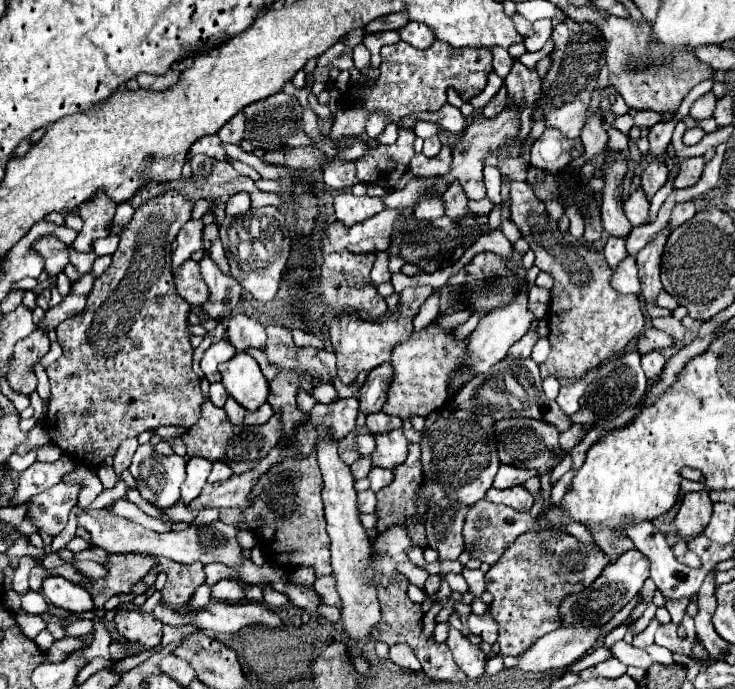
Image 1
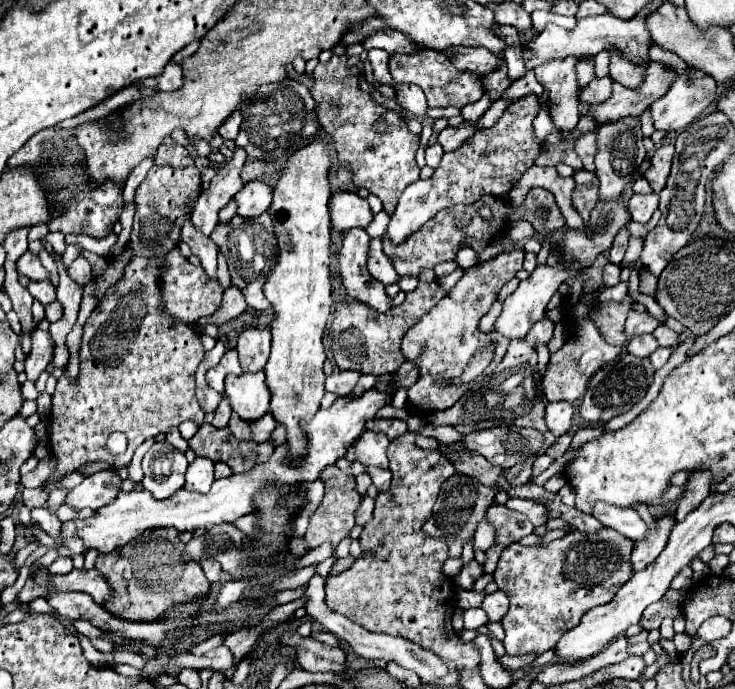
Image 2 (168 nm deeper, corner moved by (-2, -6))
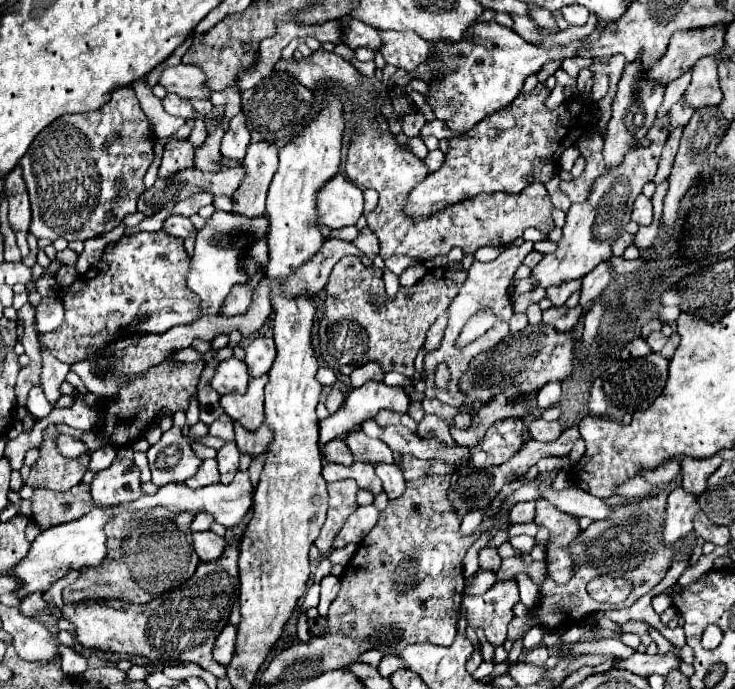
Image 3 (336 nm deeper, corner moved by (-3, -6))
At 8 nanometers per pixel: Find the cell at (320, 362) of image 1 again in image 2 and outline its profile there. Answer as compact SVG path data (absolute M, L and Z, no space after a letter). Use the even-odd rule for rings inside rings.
M336 368L332 372L332 376L326 378L326 392L338 394L338 396L348 396L354 390L354 386L356 386L360 376L362 376L360 372L354 372L354 370L342 372L342 370Z

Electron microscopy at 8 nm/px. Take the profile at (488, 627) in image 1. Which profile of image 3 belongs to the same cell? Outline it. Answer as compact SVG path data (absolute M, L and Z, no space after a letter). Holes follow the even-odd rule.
M515 580L495 582L481 596L463 596L463 608L471 626L485 628L485 638L493 646L501 646L507 636L507 624L513 618L513 606L519 602Z

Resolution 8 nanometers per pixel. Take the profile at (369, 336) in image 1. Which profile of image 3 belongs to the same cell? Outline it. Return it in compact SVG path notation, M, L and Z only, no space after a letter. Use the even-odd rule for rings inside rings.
M343 256L329 276L325 288L325 312L319 320L319 352L325 360L325 366L341 374L349 374L367 362L377 362L383 372L393 370L415 380L413 360L423 346L425 334L435 318L447 310L449 300L453 300L453 296L459 292L463 280L463 270L427 270L421 282L411 288L401 286L399 294L389 298L385 308L375 310L371 306L371 285L374 285L374 295L381 294L379 290L382 290L382 295L387 295L383 271L375 266L365 268L357 256Z

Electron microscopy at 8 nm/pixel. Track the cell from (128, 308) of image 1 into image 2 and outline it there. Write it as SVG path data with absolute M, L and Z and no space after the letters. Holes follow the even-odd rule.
M152 166L146 180L138 186L134 202L136 216L130 236L130 248L134 250L134 260L126 266L122 282L106 292L100 304L94 308L92 316L84 326L84 340L80 346L80 378L78 384L70 384L66 376L58 380L56 392L52 394L52 420L50 420L50 448L56 458L56 470L50 474L54 482L72 474L74 470L90 462L110 462L118 470L124 468L134 450L150 436L166 434L172 426L184 420L194 420L202 424L204 412L194 396L194 372L204 358L204 350L198 334L190 324L184 324L168 316L162 306L162 296L158 288L160 266L164 256L180 240L180 226L188 218L184 208L186 200L196 200L200 192L200 170L196 166L170 168ZM112 432L124 432L128 438L128 448L124 454L110 454L106 450L106 440Z

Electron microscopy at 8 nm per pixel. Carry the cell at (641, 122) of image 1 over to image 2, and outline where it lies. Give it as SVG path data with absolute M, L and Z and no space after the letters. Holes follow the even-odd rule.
M690 68L688 74L680 74L676 78L676 82L666 92L666 96L662 96L660 100L656 100L650 106L654 126L656 126L656 130L680 132L688 124L692 124L704 112L704 108L708 108L714 100L716 100L716 80L712 80L712 76L706 76L706 72L694 72L694 68Z

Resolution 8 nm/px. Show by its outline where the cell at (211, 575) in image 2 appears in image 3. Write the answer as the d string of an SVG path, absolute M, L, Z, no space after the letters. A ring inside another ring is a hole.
M195 532L193 542L195 542L195 552L203 562L217 560L225 550L225 538L213 532Z

